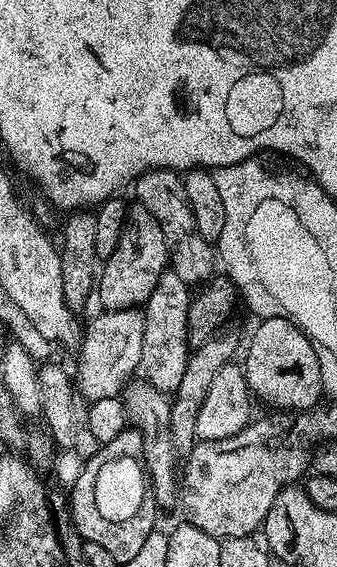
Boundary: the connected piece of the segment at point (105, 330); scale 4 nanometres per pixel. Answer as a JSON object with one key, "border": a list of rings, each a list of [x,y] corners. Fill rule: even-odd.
{"border":[[[138,308],[99,311],[88,325],[86,322],[77,346],[77,389],[86,402],[119,397],[126,390],[129,377],[140,368],[141,339],[145,339],[145,323]]]}

